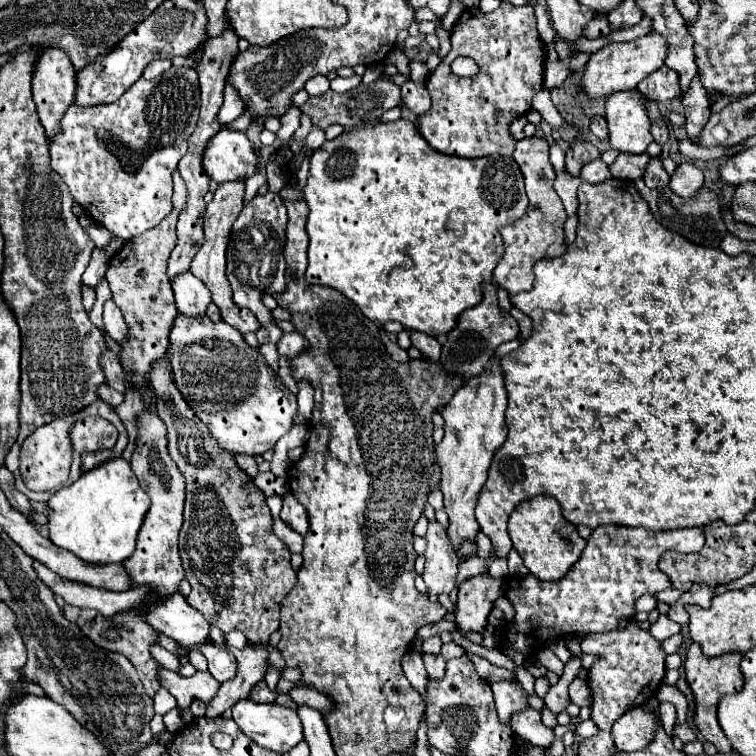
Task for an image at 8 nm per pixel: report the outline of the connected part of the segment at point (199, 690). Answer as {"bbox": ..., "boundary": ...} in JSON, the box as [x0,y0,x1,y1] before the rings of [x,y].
{"bbox":[158,668,220,710],"boundary":[[[160,668],[158,680],[176,698],[180,710],[188,708],[192,700],[210,702],[216,696],[216,690],[220,688],[220,684],[210,676],[210,672],[196,672],[194,676],[184,678],[172,670]]]}

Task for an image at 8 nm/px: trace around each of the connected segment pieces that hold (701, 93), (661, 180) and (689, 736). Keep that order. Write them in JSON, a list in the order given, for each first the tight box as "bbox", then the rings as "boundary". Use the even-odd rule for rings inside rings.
[{"bbox":[682,74,710,138],"boundary":[[[696,74],[690,82],[688,94],[682,98],[684,110],[686,110],[686,132],[690,138],[696,138],[700,130],[704,128],[704,122],[708,122],[710,116],[710,102],[706,98],[706,88],[700,82],[700,74]]]},{"bbox":[644,158,670,190],"boundary":[[[654,158],[652,164],[648,164],[648,170],[646,170],[646,174],[644,174],[646,186],[652,188],[652,190],[664,188],[664,186],[668,184],[668,178],[670,178],[670,176],[668,176],[666,170],[662,168],[662,162],[660,162],[658,158]]]},{"bbox":[672,722,696,744],"boundary":[[[682,722],[682,724],[674,724],[672,736],[680,738],[684,744],[686,744],[686,742],[692,742],[692,740],[696,740],[696,734],[694,734],[694,730],[692,730],[692,728],[690,728],[686,722]]]}]

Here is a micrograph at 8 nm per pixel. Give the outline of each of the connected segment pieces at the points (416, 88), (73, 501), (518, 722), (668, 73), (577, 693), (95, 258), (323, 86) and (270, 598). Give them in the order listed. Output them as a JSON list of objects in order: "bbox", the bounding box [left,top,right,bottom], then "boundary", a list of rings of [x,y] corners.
[{"bbox":[402,80,430,116],"boundary":[[[412,80],[402,86],[402,104],[408,106],[416,116],[422,116],[430,110],[430,94],[426,86],[414,84]]]},{"bbox":[48,458,150,564],"boundary":[[[114,458],[98,468],[82,474],[74,484],[60,488],[48,500],[48,538],[52,544],[70,550],[80,560],[88,564],[110,564],[110,562],[124,562],[132,556],[136,548],[136,536],[142,526],[144,514],[148,512],[150,498],[140,488],[138,478],[134,476],[130,464],[124,458]]]},{"bbox":[510,706,554,748],"boundary":[[[532,706],[524,708],[522,712],[514,714],[510,718],[510,726],[512,732],[520,738],[526,738],[528,742],[532,742],[534,746],[542,746],[548,748],[554,742],[554,732],[550,728],[546,728],[540,720],[540,712],[534,710]]]},{"bbox":[638,66,682,102],"boundary":[[[662,66],[654,74],[650,74],[644,82],[640,82],[638,90],[654,102],[670,102],[672,98],[678,98],[682,88],[678,82],[678,74],[674,70],[668,70]]]},{"bbox":[568,678,592,708],"boundary":[[[576,678],[573,680],[572,684],[568,687],[568,694],[570,700],[572,700],[574,704],[578,704],[580,708],[592,704],[592,692],[590,692],[590,688],[588,688],[586,679]]]},{"bbox":[82,248,108,288],"boundary":[[[94,248],[90,264],[88,264],[86,272],[82,274],[82,284],[88,286],[88,288],[96,288],[102,282],[104,274],[106,274],[106,266],[108,266],[108,258],[106,258],[104,250]]]},{"bbox":[304,76,330,96],"boundary":[[[316,76],[316,78],[310,78],[304,88],[310,96],[316,96],[316,94],[324,94],[326,90],[330,90],[330,82],[326,76]]]},{"bbox":[152,358,296,644],"boundary":[[[166,358],[152,368],[152,388],[158,398],[158,414],[168,428],[170,456],[186,478],[186,508],[180,530],[182,566],[186,570],[186,580],[192,586],[186,600],[222,632],[240,630],[252,644],[268,644],[270,634],[278,628],[280,602],[296,584],[296,572],[290,566],[288,546],[272,532],[272,514],[266,506],[266,496],[254,486],[252,478],[236,466],[234,456],[218,448],[218,442],[208,434],[208,428],[192,414],[184,398],[180,398],[178,388],[172,386]]]}]

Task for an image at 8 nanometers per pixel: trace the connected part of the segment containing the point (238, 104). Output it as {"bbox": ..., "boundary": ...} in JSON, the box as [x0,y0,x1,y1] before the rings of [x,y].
{"bbox":[218,82,244,124],"boundary":[[[226,82],[226,86],[224,86],[224,104],[218,112],[218,122],[228,124],[230,120],[236,120],[242,112],[244,112],[244,102],[242,102],[240,94],[232,88],[230,82]]]}

